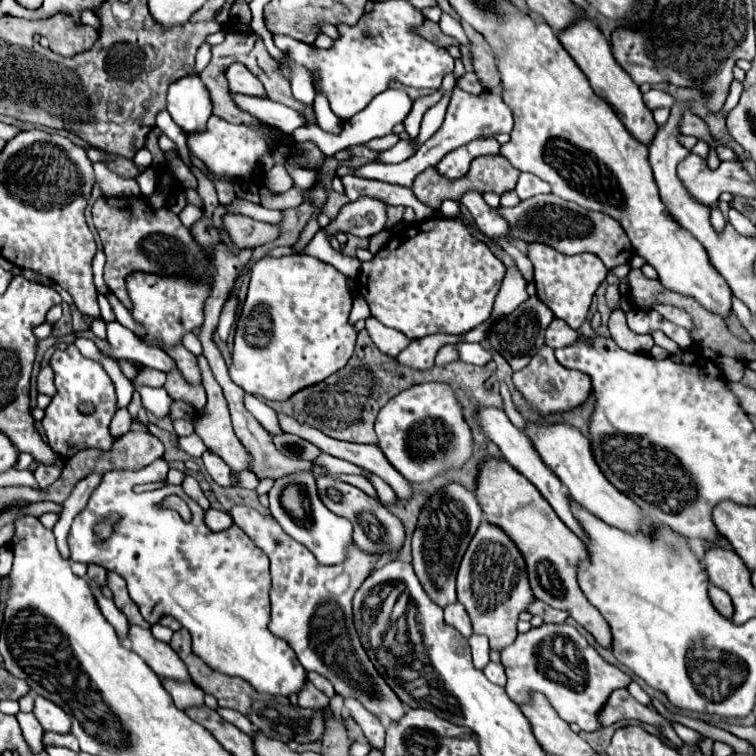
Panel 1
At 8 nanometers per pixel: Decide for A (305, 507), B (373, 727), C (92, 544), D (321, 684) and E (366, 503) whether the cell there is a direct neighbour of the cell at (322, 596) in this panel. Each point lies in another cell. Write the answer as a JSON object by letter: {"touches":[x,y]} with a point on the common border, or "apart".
{"A":{"touches":[306,548]},"B":{"touches":[365,708]},"C":{"touches":[269,597]},"D":{"touches":[325,678]},"E":{"touches":[365,551]}}

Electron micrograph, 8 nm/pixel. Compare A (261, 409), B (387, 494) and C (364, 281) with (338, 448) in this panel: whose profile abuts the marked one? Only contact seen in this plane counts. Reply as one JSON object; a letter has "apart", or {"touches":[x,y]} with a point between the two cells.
{"A":{"touches":[279,423]},"B":{"touches":[386,483]},"C":"apart"}

